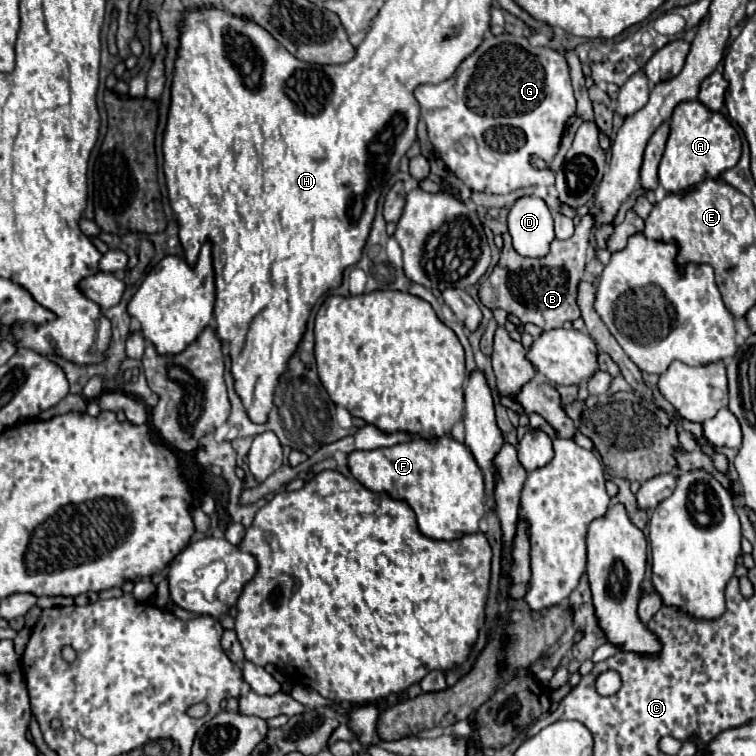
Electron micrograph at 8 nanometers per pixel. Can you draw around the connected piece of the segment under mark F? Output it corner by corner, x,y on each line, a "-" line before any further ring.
413,438
403,444
379,450
353,450
347,456
349,470
371,492
387,492
393,498
405,500
417,514
419,530
433,540
457,540
479,530
479,520
485,516
483,508
483,474
469,452
469,448
453,438

